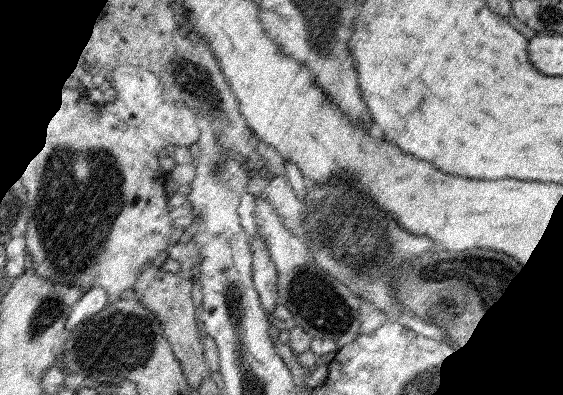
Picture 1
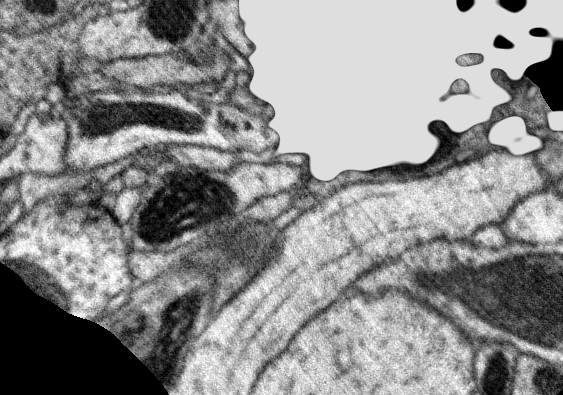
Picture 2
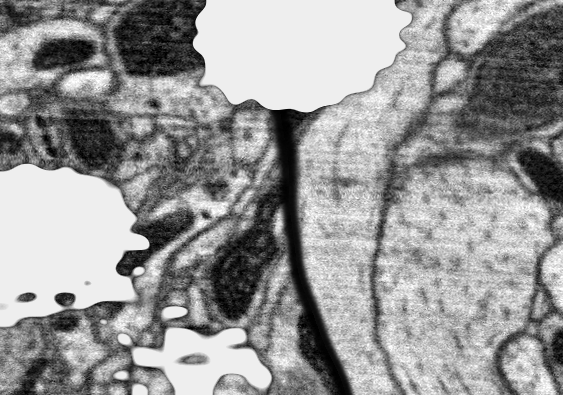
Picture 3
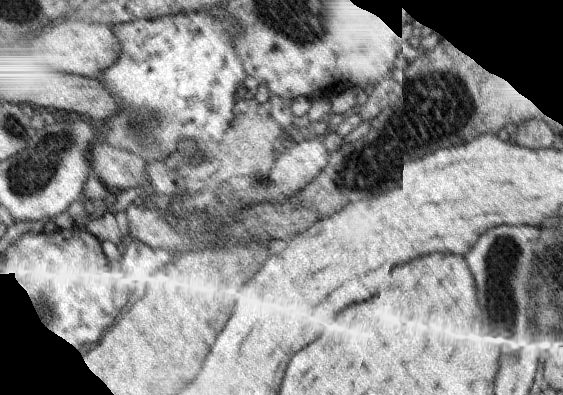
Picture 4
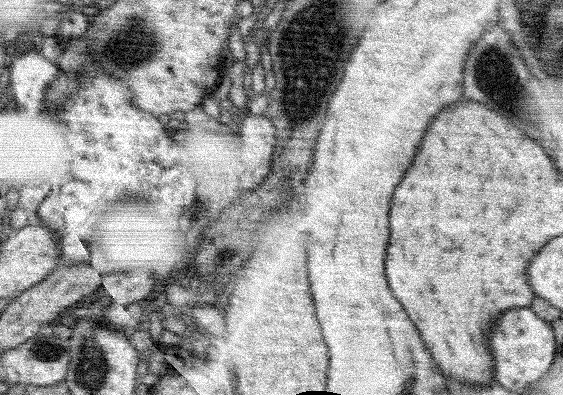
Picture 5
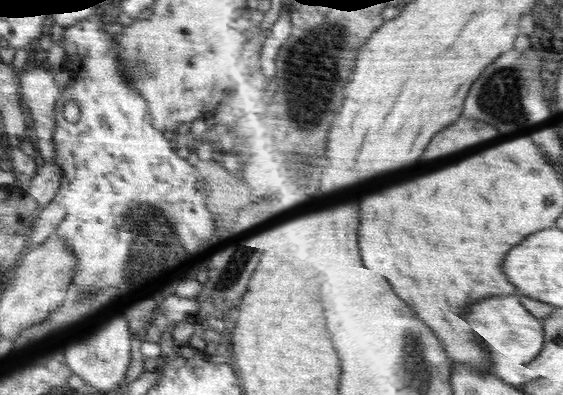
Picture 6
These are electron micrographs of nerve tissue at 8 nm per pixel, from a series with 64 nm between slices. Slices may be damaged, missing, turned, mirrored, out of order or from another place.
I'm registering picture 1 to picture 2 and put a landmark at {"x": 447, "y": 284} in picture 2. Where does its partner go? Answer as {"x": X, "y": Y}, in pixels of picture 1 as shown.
{"x": 320, "y": 4}

